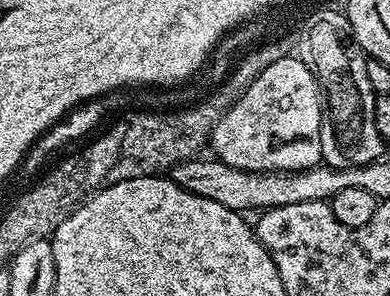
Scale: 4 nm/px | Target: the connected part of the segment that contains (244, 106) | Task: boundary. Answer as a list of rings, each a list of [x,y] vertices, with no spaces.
[[[290,54],[271,62],[251,86],[247,94],[223,114],[211,137],[212,155],[232,168],[244,168],[247,172],[302,172],[316,168],[321,158],[321,113],[323,97],[317,87],[317,79],[296,55]]]

